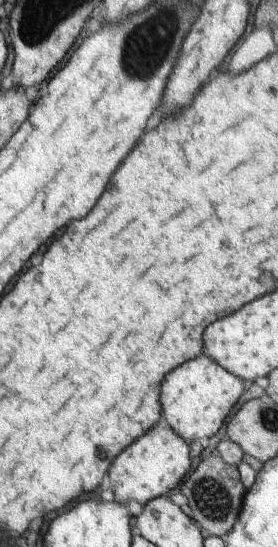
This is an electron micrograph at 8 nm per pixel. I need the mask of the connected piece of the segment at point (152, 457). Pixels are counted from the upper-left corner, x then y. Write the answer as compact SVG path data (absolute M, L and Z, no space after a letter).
M161 418L112 461L108 475L114 500L127 506L131 503L145 506L150 500L167 495L169 490L183 482L191 470L189 445Z

